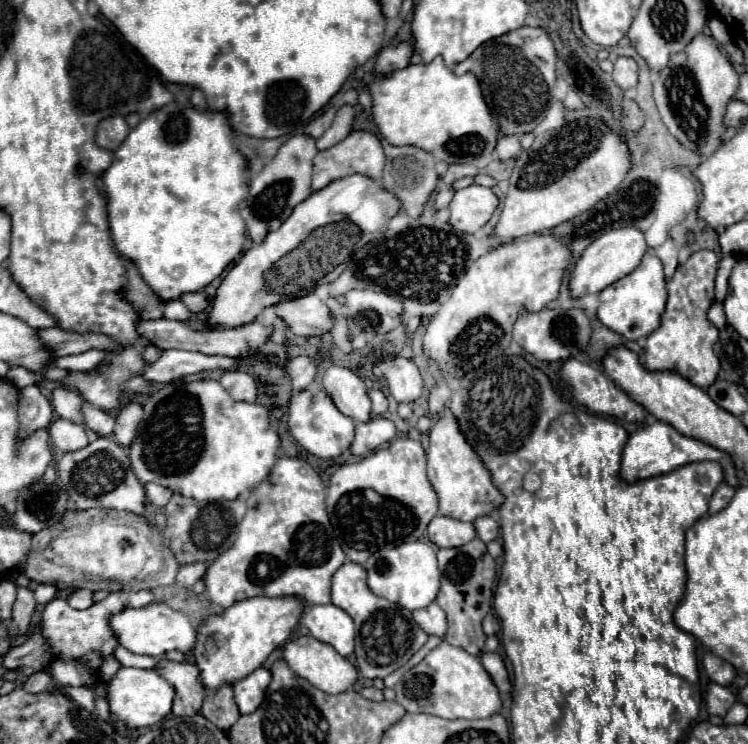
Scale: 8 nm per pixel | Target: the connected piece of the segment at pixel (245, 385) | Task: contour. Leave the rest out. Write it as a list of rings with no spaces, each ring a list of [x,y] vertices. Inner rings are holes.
[[[228,370],[222,374],[220,384],[234,400],[240,400],[240,402],[254,402],[256,400],[256,382],[246,372]]]

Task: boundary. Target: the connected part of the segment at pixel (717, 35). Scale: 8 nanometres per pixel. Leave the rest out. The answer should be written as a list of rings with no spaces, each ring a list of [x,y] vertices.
[[[712,16],[712,18],[709,17],[708,28],[710,28],[710,34],[712,34],[712,38],[716,40],[716,44],[727,44],[731,42],[728,28],[721,18],[714,16]]]

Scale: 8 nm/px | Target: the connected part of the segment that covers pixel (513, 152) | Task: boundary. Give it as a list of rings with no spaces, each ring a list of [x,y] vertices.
[[[502,136],[496,144],[496,158],[500,162],[506,162],[510,158],[516,158],[520,154],[520,138],[518,136]]]

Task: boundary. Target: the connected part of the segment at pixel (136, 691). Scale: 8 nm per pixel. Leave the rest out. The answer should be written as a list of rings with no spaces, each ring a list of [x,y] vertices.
[[[120,668],[116,676],[108,682],[108,704],[116,720],[128,724],[128,728],[148,728],[158,724],[170,714],[174,700],[174,686],[170,686],[156,670],[138,670],[138,668]]]

